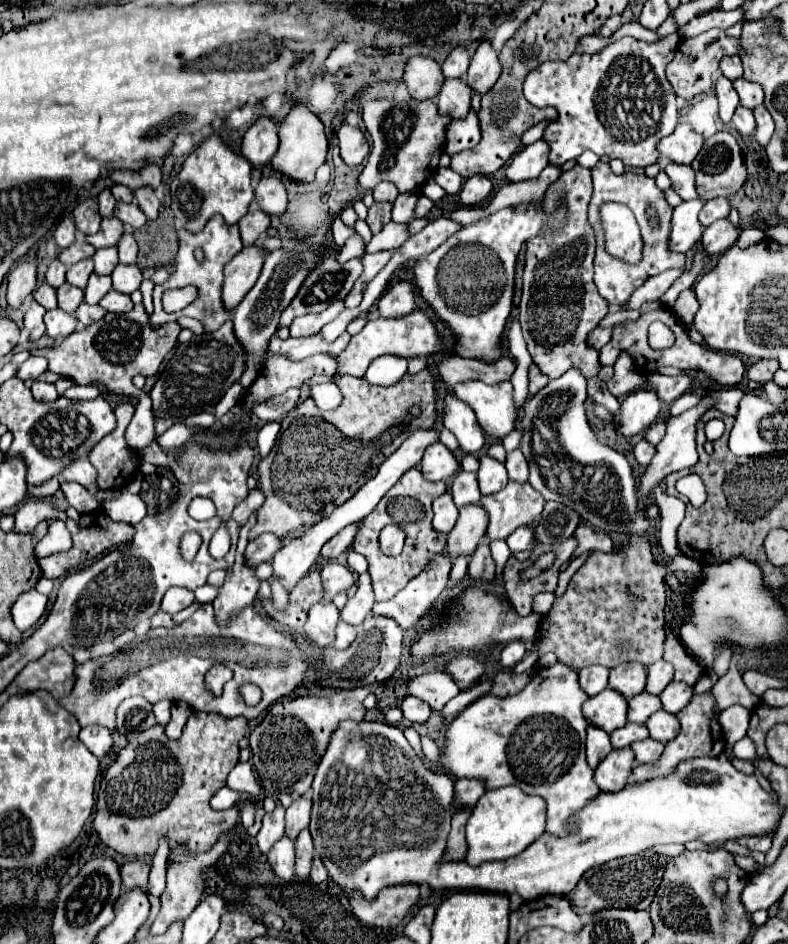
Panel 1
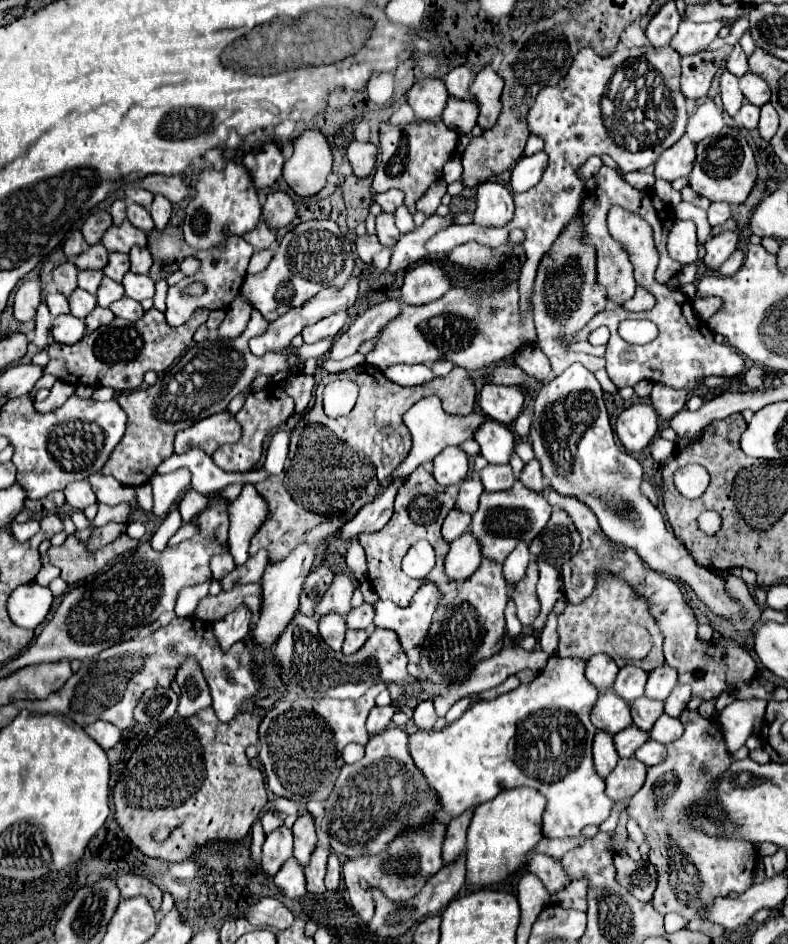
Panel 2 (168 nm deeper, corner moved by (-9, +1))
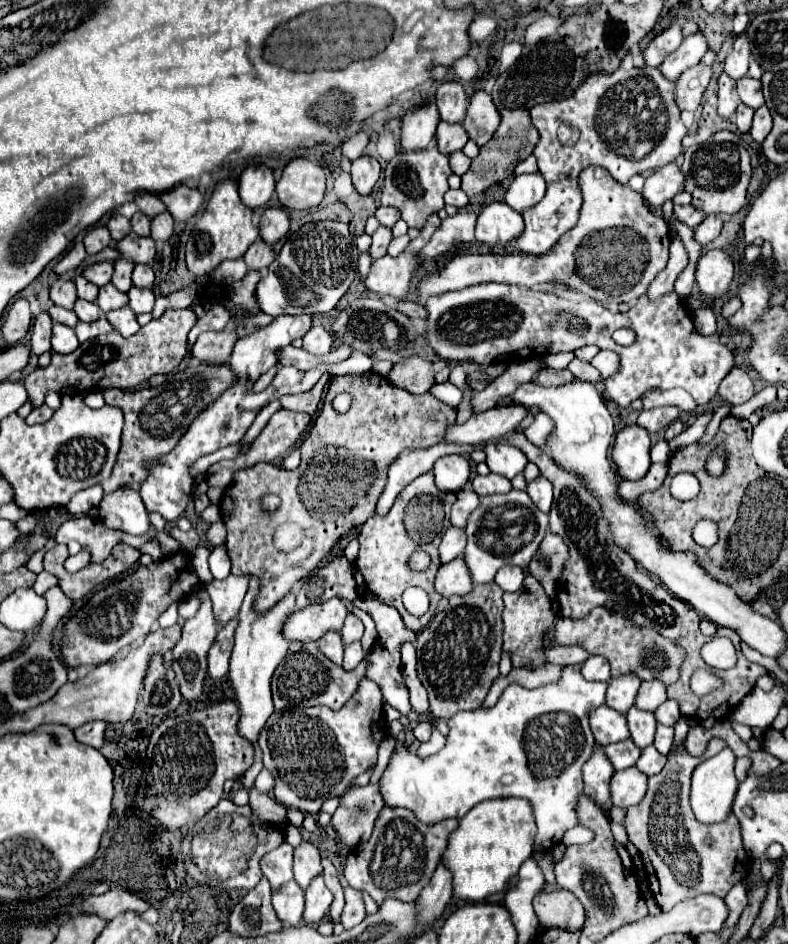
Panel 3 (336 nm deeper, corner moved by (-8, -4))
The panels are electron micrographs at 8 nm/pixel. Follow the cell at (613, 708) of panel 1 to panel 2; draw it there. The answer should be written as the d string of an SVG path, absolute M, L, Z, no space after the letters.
M613 690L601 694L593 706L591 722L599 730L607 730L609 734L617 734L619 730L631 726L631 706Z

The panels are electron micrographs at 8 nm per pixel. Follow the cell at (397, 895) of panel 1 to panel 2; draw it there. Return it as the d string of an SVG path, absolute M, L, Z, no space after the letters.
M435 820L435 824L431 824L431 828L427 828L427 832L409 832L407 836L403 838L397 838L387 852L381 852L379 856L365 856L365 858L359 858L359 860L347 860L343 864L343 880L345 880L345 886L347 886L347 892L349 892L349 900L351 900L351 888L359 888L361 892L361 886L359 886L359 880L363 878L369 888L377 888L381 890L389 900L395 900L395 902L407 902L411 900L425 884L427 880L437 874L443 866L443 860L441 860L441 842L443 842L443 824L441 820Z

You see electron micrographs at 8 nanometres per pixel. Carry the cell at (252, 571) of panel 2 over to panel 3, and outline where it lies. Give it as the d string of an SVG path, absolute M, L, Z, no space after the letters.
M228 575L222 581L214 579L212 583L208 583L208 593L210 593L212 605L214 605L216 627L224 627L228 621L232 621L238 615L246 589L248 589L246 575L240 575L240 577Z

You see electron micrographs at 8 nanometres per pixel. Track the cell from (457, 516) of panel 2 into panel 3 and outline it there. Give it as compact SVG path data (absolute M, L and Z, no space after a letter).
M450 527L440 543L440 561L442 563L450 563L456 557L464 555L464 547L466 547L466 533L462 529L454 529Z

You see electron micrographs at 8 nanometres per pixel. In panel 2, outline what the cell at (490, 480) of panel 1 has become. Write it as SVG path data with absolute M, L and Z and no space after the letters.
M489 464L481 470L481 480L487 492L507 490L511 484L515 484L515 474L509 464Z

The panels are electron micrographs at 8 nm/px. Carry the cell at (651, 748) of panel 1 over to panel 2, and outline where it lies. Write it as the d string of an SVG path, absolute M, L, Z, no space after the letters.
M649 738L649 740L635 752L635 756L637 756L645 766L655 766L655 764L661 764L661 762L665 760L667 750L665 750L663 744L659 744L659 742L655 742L655 740Z

